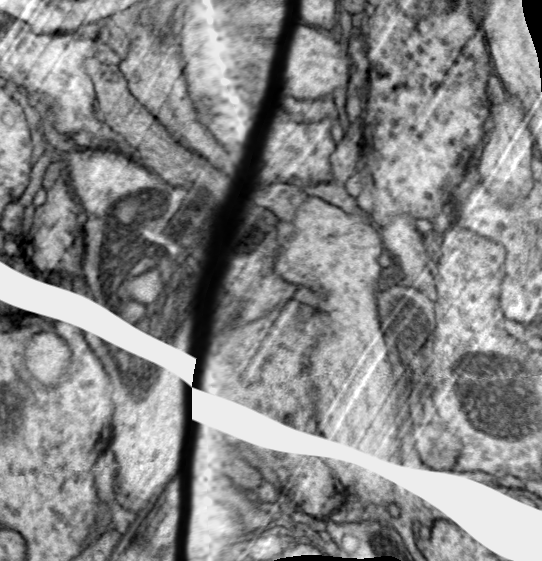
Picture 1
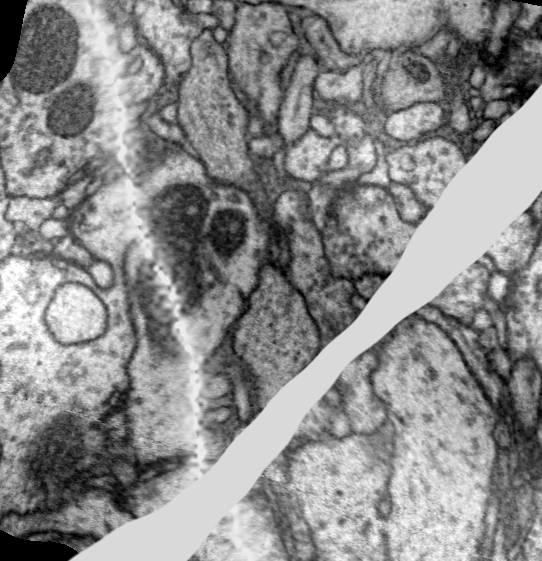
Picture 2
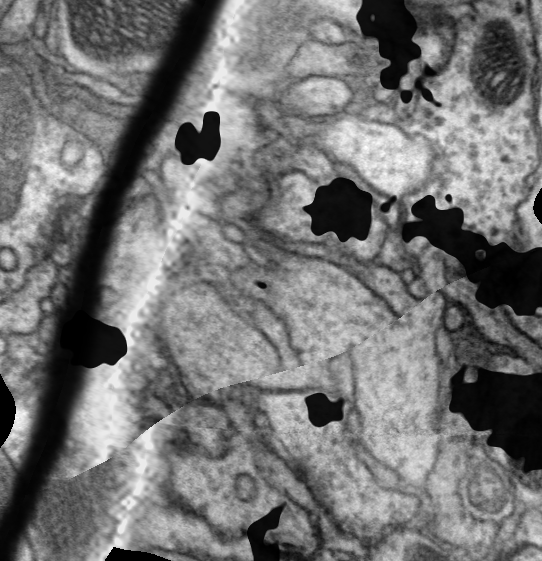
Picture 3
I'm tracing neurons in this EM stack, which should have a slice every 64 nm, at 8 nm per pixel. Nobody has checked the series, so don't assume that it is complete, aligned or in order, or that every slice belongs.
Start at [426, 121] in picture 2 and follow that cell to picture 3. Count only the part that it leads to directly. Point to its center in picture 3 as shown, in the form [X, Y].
[319, 96]

